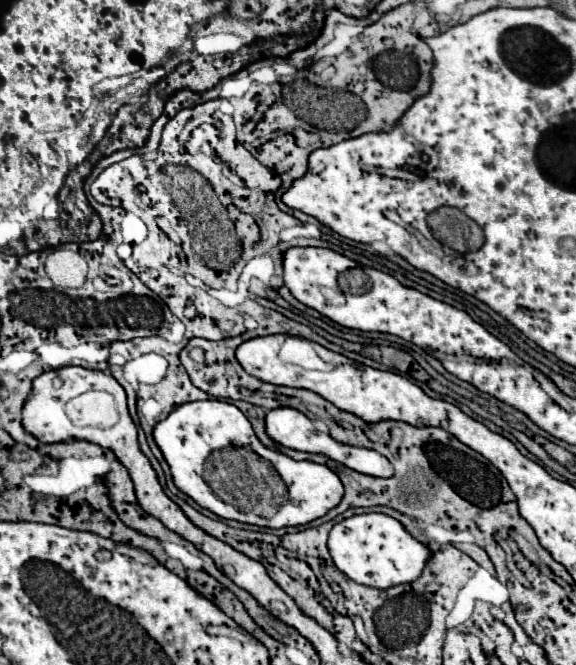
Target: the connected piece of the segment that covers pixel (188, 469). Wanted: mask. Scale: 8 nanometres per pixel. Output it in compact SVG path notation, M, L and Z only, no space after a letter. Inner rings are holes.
M224 400L180 404L162 424L154 426L154 440L170 466L174 484L220 518L266 528L300 526L324 516L344 496L340 478L328 466L298 462L266 448L256 438L248 418Z

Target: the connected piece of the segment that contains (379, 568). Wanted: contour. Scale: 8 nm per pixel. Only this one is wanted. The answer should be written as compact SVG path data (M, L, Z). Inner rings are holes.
M360 514L338 522L330 532L328 550L336 568L348 578L382 590L416 580L430 556L430 550L412 538L398 520L384 514Z

